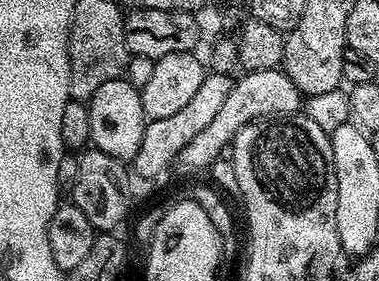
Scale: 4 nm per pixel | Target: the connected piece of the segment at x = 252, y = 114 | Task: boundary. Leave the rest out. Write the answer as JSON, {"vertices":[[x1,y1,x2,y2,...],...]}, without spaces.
{"vertices":[[282,68,269,71,244,72,239,81,232,84,229,96,225,99,224,106,212,120,196,136,195,139,183,149,183,161,197,169,210,168,224,151,235,140,236,133,241,127,253,121,266,119,279,119,284,115,295,115,301,109,301,94,298,87,289,79,289,75,283,73]]}

